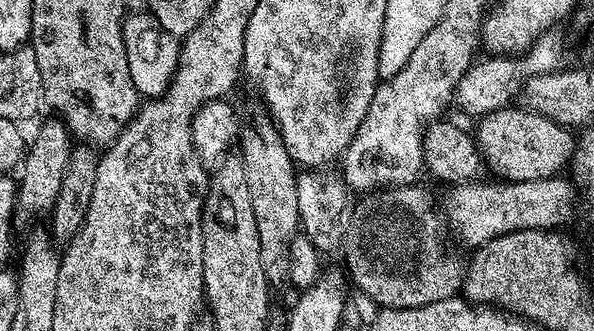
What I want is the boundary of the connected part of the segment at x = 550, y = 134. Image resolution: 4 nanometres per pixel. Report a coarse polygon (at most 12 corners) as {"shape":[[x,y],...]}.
{"shape":[[523,107],[479,118],[474,140],[504,181],[557,176],[577,138]]}

